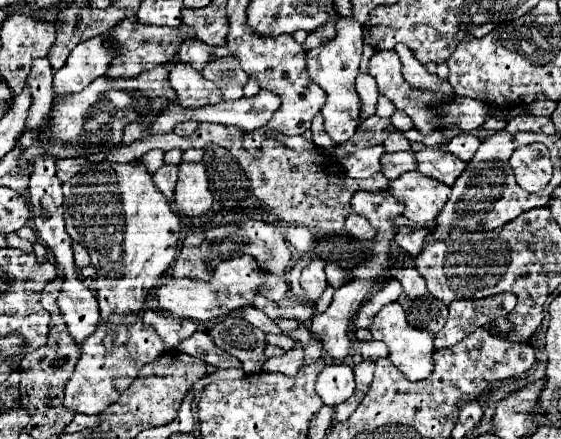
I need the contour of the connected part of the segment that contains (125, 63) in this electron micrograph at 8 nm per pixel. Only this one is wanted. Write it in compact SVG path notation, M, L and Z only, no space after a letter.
M124 20L120 22L116 28L112 28L110 32L106 32L110 36L116 36L116 42L120 46L120 58L118 62L112 62L112 66L108 68L106 76L110 78L134 78L138 76L142 70L150 70L156 68L158 64L168 64L174 62L178 58L178 48L186 38L194 38L192 28L188 26L180 26L180 28L162 28L162 26L144 26L136 20Z

